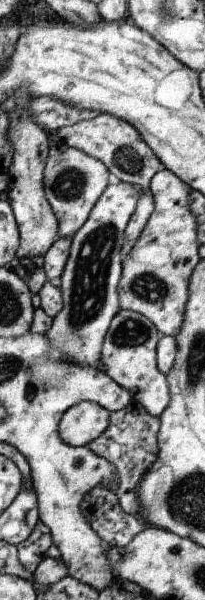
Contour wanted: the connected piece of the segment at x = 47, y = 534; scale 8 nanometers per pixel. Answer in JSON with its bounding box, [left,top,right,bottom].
[17,522,53,574]

